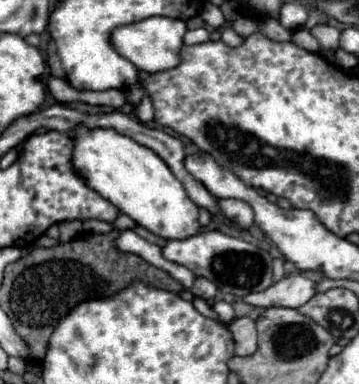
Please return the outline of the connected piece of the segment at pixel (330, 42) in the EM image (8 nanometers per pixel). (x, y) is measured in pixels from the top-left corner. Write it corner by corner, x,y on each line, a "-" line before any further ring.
318,25
312,29
312,35
318,39
322,49
338,49
338,41
340,41
340,29
332,27
332,25

